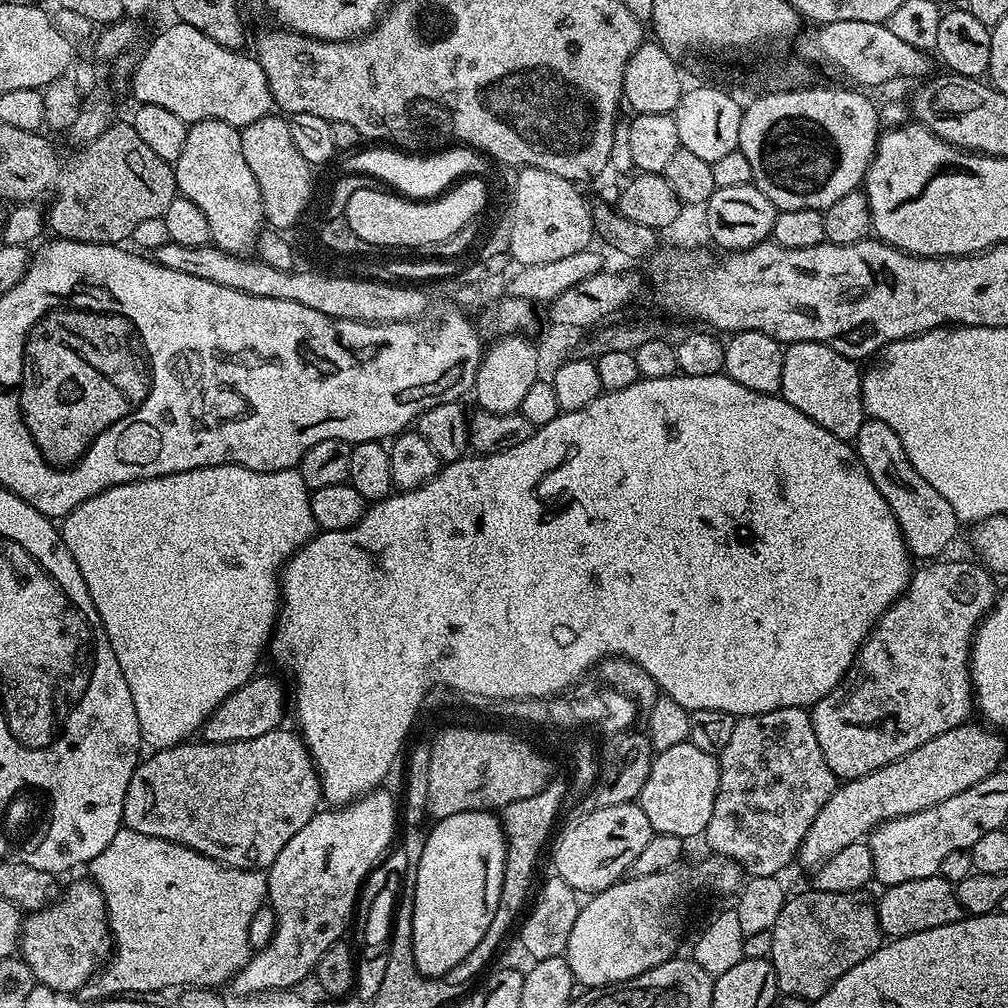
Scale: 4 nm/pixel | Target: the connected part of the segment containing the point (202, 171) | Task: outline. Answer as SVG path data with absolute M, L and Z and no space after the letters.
M221 120L189 124L182 154L178 154L174 161L174 171L177 193L194 202L194 206L206 214L206 222L210 222L211 243L236 256L251 253L266 221L262 190L258 190L254 173L242 155L240 129Z

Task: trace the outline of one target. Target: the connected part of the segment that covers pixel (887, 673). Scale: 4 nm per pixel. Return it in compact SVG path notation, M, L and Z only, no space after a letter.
M940 558L935 562L925 563L920 566L924 568L917 567L913 571L912 578L908 581L908 588L880 615L880 621L874 625L872 633L860 645L860 652L856 655L856 660L848 667L848 672L838 682L838 686L834 686L834 690L830 690L830 694L826 694L810 709L814 738L818 738L818 746L822 746L822 758L826 758L826 766L830 766L832 773L841 781L862 778L898 758L910 754L910 750L918 750L918 746L922 746L922 742L930 742L930 738L934 738L938 734L946 734L946 730L954 730L958 725L965 723L971 717L968 715L974 712L972 666L970 663L972 638L976 634L976 629L980 627L981 620L992 611L998 595L998 587L996 588L995 582L992 581L995 580L993 573L979 563L976 565L971 564L968 560L948 559Z

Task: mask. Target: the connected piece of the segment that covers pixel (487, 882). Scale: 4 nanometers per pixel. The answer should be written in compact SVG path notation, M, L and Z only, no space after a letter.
M469 810L467 812L459 812L458 814L450 814L446 818L435 821L427 829L424 837L424 849L420 855L420 859L415 861L416 868L416 885L412 888L412 897L410 903L412 905L412 949L414 950L414 962L418 966L418 970L427 976L444 978L454 966L458 966L463 962L478 942L481 942L482 936L489 929L490 924L494 921L494 916L498 910L500 896L502 892L503 868L504 868L504 825L499 815L491 816L488 810Z

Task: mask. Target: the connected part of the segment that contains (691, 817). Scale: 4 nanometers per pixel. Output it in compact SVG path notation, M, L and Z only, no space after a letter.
M685 742L655 753L638 803L646 818L650 818L653 833L700 838L710 822L710 814L714 814L714 798L719 789L719 759Z

